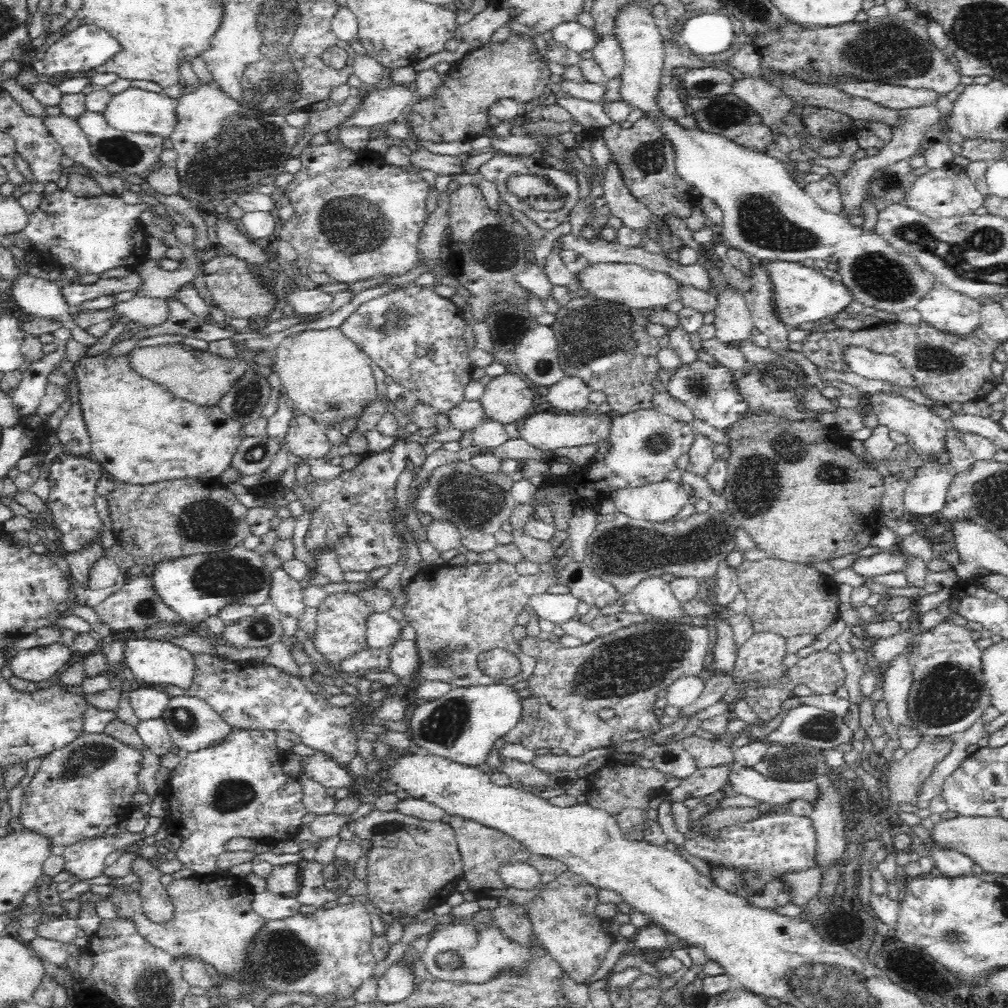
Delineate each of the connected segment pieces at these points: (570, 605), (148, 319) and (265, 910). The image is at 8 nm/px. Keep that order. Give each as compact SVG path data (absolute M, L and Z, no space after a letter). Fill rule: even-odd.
M532 593L527 596L527 604L541 619L562 625L577 614L578 598L572 594Z
M135 296L128 302L118 302L112 306L112 312L124 316L126 321L134 321L141 327L156 327L166 322L168 305L166 300Z
M268 891L253 894L254 911L268 921L297 918L300 907L294 895L276 895Z

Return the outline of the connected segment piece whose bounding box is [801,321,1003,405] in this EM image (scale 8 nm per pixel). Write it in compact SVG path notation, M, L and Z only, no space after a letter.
M924 321L918 325L886 322L855 332L838 325L838 328L832 331L812 332L802 344L801 352L818 368L829 368L843 373L850 372L842 359L842 350L848 346L864 347L879 354L894 356L914 379L914 385L919 387L922 393L946 405L950 402L962 404L970 400L983 400L997 388L992 364L996 362L994 352L1003 347L1003 342L990 338L980 325L968 334L960 335L934 329L934 326Z

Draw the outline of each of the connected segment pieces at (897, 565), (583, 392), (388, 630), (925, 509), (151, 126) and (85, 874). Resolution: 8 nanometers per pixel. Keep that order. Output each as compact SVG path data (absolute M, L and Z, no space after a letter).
M894 548L892 551L871 556L860 556L854 560L851 567L864 579L896 572L905 573L908 568L908 557L902 551L898 551L898 548Z
M565 377L545 390L551 410L560 413L578 413L586 411L588 395L592 390L578 378Z
M374 612L366 624L369 648L390 650L402 638L403 623L394 620L388 613Z
M946 465L918 468L904 491L903 514L914 520L937 520L946 505L947 490L954 476Z
M128 88L128 90L113 96L103 115L106 117L108 124L115 129L168 138L174 132L178 122L177 108L177 100L170 98L165 93L157 94L146 90Z
M150 817L148 826L142 833L131 833L124 829L117 835L102 836L66 847L65 852L61 854L65 864L63 871L70 874L72 880L76 882L102 881L104 880L104 861L108 855L137 844L147 836L155 836L163 826L163 821L160 818Z

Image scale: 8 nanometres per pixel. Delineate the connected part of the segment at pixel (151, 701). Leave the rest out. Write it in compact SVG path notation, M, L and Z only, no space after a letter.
M137 687L130 693L130 704L140 720L160 718L171 698L152 687Z

